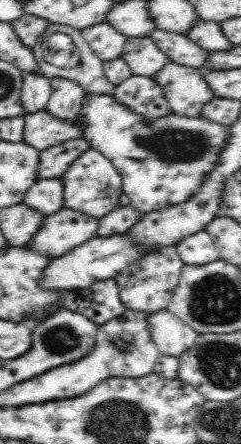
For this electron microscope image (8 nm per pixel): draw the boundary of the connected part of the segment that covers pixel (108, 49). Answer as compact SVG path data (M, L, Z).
M103 22L82 29L82 36L101 61L121 58L127 36Z

